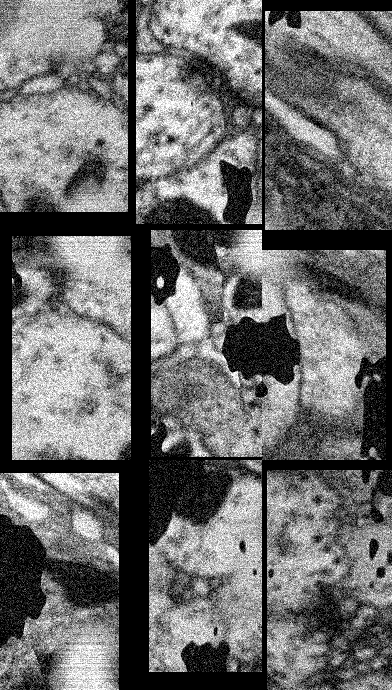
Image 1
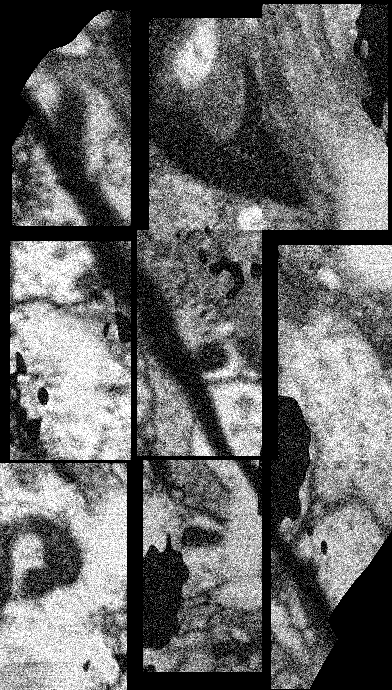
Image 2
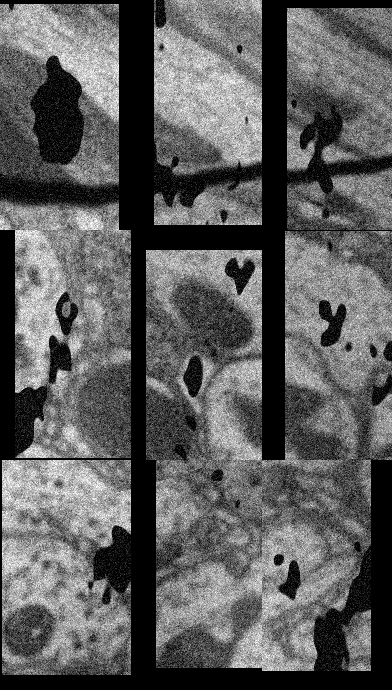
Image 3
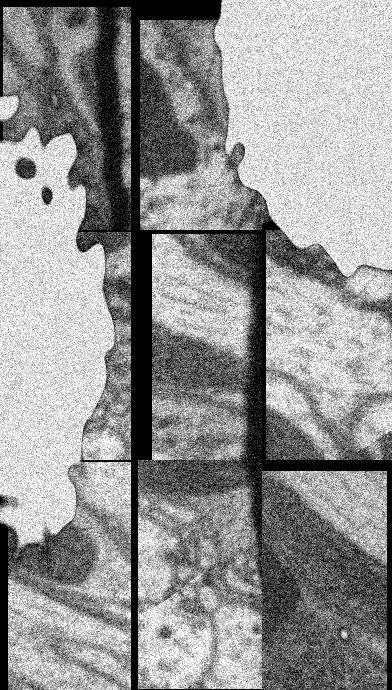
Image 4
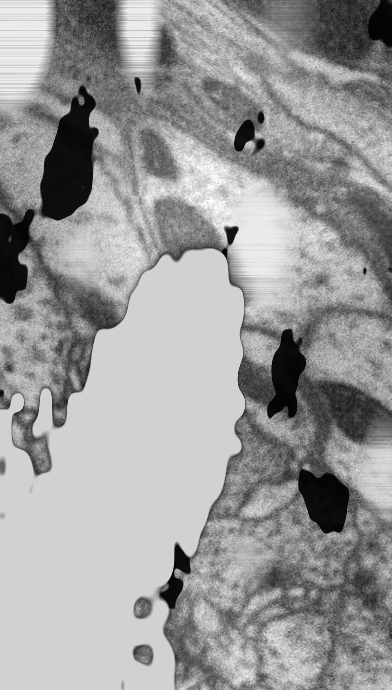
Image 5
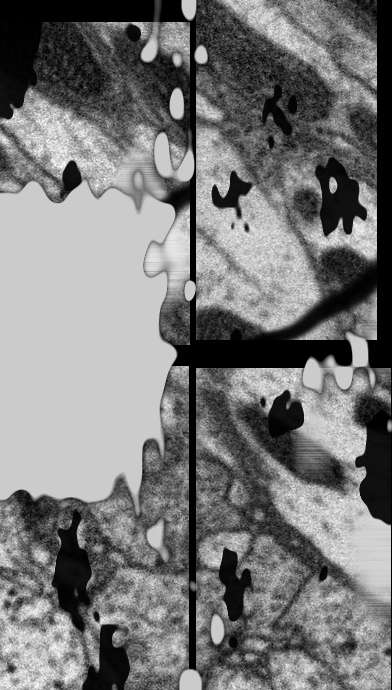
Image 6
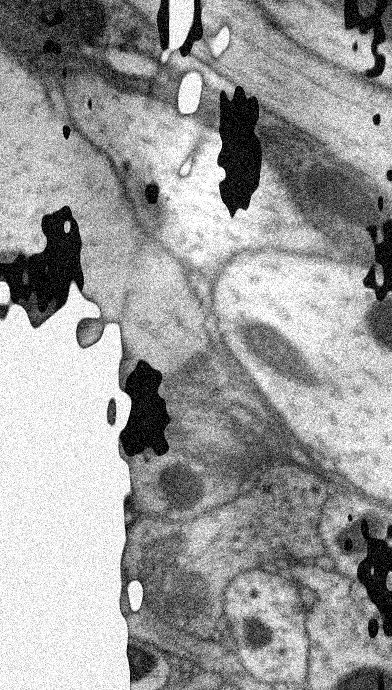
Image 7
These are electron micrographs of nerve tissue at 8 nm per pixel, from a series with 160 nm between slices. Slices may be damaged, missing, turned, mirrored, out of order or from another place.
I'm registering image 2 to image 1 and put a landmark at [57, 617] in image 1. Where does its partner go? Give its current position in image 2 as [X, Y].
[274, 206]

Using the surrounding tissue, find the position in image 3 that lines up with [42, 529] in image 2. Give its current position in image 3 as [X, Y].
[218, 614]

